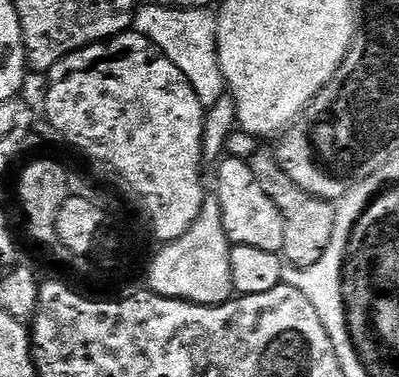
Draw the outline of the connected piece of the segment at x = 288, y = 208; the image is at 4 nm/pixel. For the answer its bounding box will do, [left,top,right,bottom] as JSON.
[249,152,336,269]

